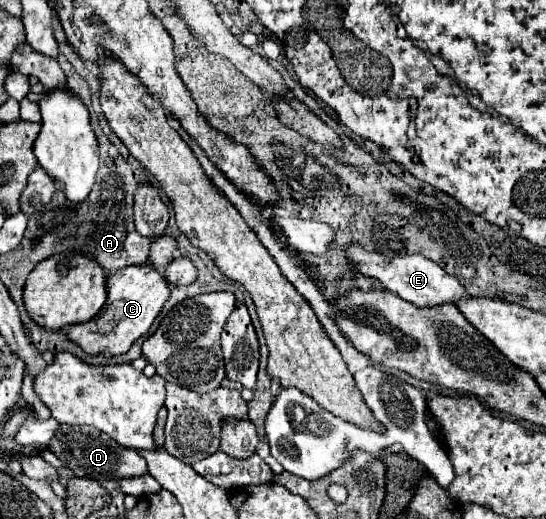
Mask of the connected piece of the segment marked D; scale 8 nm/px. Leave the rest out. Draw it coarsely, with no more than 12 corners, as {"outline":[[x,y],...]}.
{"outline":[[60,425],[48,449],[94,481],[138,477],[146,461],[94,427]]}

